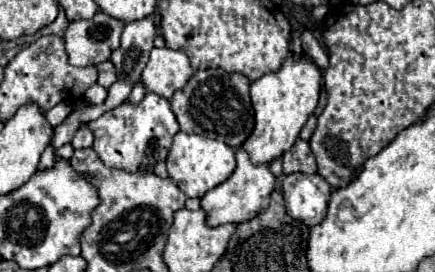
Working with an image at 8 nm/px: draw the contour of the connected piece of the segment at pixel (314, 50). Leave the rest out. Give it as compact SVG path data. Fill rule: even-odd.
M303 30L301 32L301 40L302 48L316 60L318 68L320 68L320 70L326 70L326 68L330 66L330 62L328 62L328 54L320 48L320 44L318 44L318 40L314 38L314 35L309 30Z

